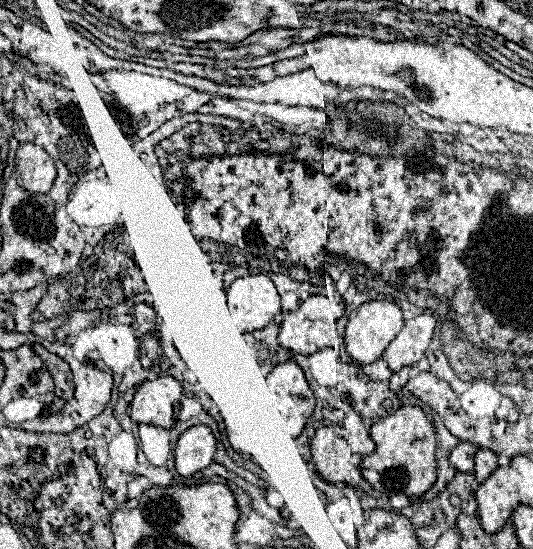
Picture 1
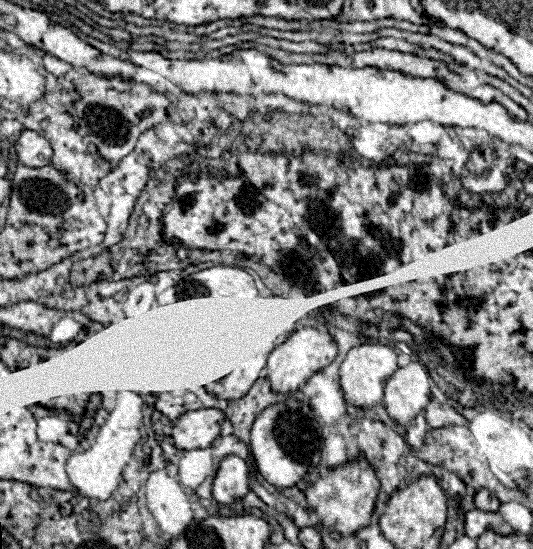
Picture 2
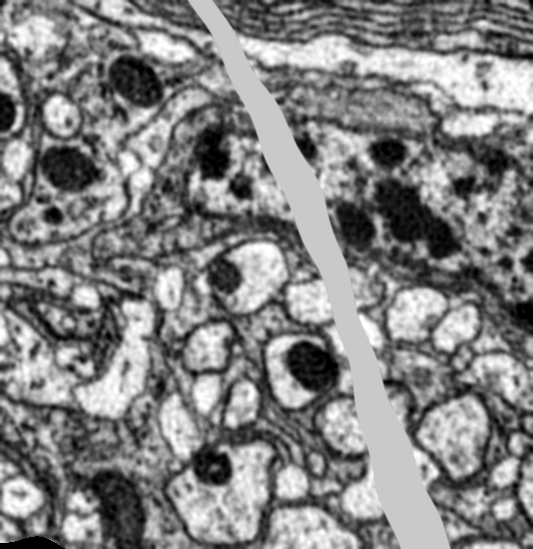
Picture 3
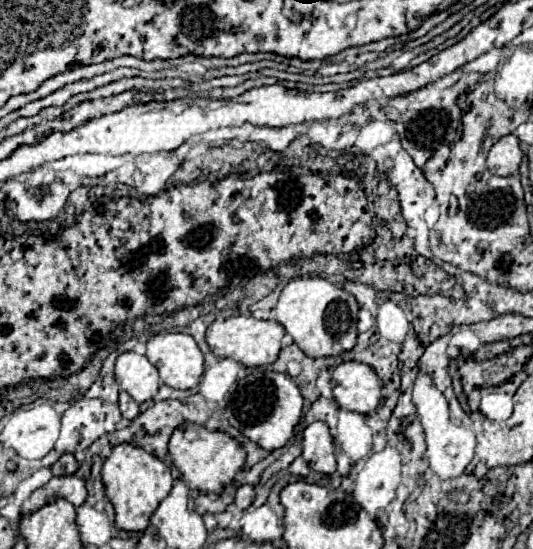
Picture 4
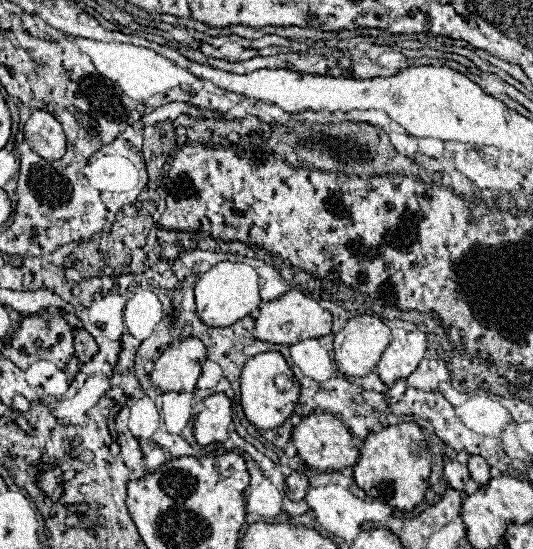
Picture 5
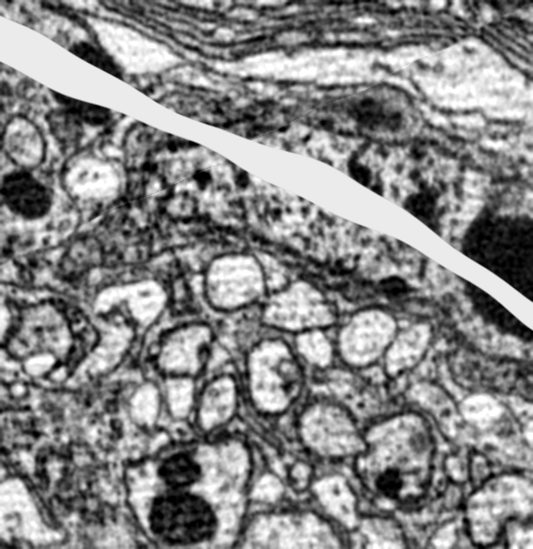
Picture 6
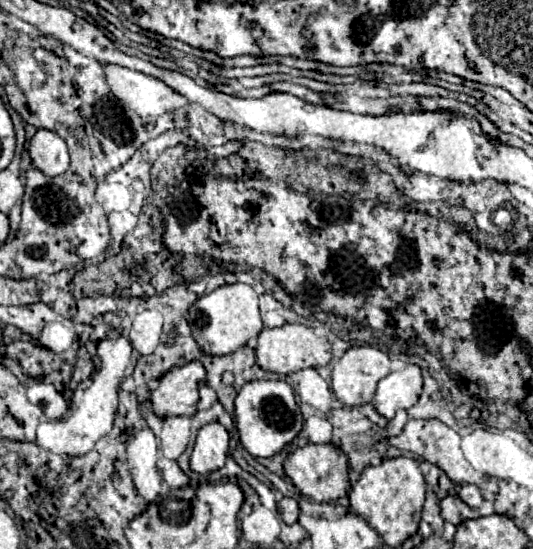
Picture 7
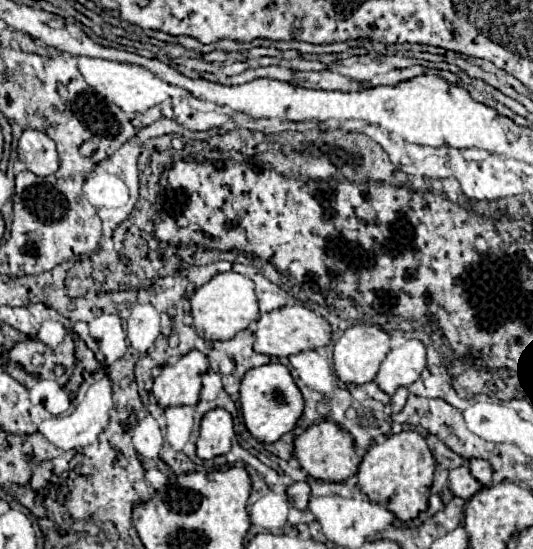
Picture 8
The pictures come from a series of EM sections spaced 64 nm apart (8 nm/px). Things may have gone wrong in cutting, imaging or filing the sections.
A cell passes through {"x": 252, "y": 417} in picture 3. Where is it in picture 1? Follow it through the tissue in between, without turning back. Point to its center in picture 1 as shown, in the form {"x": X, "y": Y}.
{"x": 195, "y": 450}

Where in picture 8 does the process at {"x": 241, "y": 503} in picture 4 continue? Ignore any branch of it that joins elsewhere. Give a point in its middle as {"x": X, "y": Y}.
{"x": 299, "y": 494}

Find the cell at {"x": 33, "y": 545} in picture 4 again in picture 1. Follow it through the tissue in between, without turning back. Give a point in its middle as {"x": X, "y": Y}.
{"x": 525, "y": 481}

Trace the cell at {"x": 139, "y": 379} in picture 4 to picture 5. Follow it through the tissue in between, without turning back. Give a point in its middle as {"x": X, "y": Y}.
{"x": 404, "y": 356}

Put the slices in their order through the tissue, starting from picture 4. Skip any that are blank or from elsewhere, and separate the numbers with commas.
4, 2, 3, 7, 8, 5, 6, 1

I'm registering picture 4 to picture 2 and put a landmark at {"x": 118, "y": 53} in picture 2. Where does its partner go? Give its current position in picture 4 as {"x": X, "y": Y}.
{"x": 419, "y": 54}

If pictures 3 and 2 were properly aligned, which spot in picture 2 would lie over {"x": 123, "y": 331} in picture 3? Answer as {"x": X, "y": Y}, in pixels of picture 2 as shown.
{"x": 112, "y": 406}

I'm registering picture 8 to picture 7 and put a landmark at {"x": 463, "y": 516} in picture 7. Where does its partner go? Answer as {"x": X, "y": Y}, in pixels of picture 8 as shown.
{"x": 472, "y": 490}

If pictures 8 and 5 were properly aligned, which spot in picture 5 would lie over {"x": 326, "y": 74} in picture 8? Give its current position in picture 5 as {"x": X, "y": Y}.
{"x": 333, "y": 66}

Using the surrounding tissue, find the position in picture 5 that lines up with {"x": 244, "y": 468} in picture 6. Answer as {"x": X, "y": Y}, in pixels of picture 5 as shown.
{"x": 242, "y": 478}

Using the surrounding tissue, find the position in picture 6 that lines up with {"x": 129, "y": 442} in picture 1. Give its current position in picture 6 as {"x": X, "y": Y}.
{"x": 150, "y": 391}

